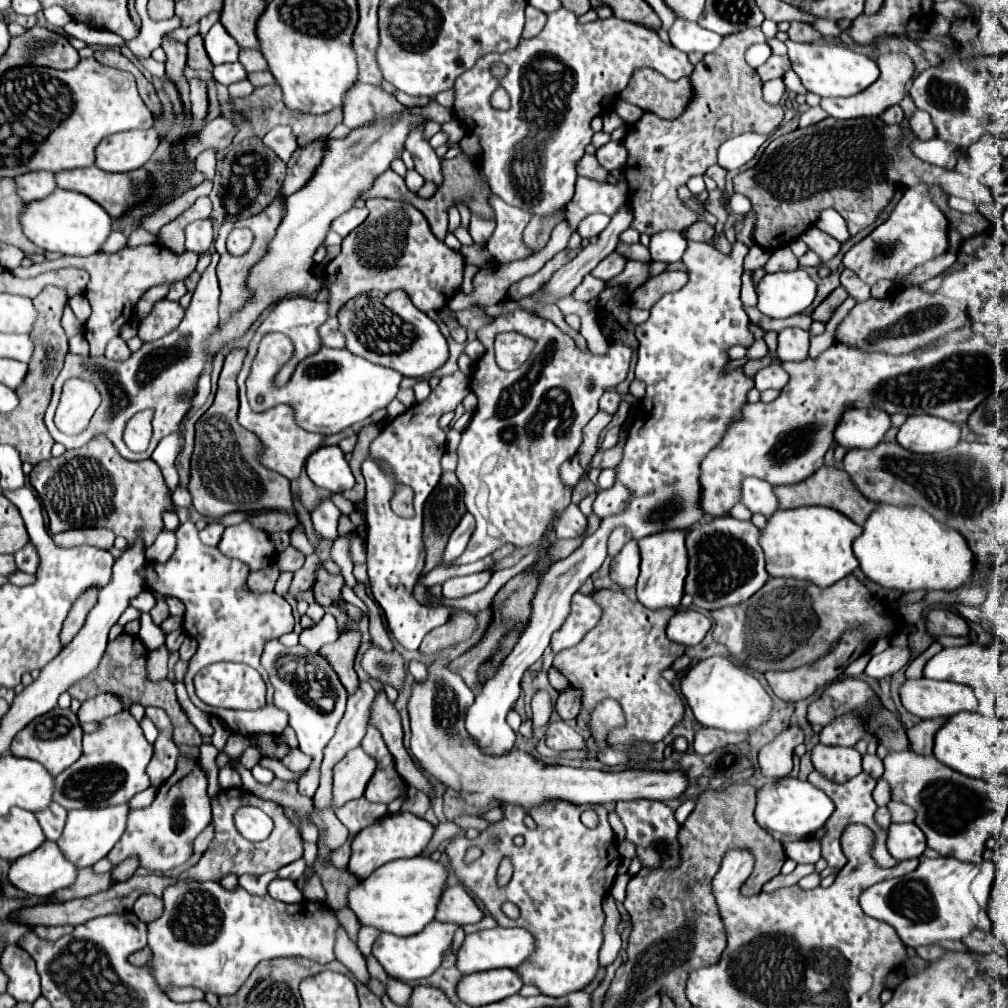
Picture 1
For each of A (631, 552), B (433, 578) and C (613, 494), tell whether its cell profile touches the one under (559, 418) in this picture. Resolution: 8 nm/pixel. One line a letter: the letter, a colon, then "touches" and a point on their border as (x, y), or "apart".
A: apart
B: touches (470, 562)
C: apart

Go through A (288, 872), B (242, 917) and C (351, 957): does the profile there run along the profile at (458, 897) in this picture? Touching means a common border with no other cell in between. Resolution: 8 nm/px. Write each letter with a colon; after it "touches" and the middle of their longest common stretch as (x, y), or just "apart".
A: apart
B: apart
C: apart

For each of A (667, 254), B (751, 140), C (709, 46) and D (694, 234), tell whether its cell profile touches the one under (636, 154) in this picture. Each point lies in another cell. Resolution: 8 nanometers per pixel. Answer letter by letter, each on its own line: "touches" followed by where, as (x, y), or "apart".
A: touches (667, 229)
B: touches (735, 136)
C: touches (717, 48)
D: touches (690, 225)

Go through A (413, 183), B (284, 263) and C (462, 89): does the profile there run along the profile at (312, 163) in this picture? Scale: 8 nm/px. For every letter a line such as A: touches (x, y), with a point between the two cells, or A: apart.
A: apart
B: touches (310, 179)
C: apart

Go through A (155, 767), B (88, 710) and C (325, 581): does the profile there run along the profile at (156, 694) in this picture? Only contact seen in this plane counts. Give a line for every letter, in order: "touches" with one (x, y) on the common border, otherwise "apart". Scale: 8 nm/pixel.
A: touches (168, 715)
B: touches (109, 693)
C: apart

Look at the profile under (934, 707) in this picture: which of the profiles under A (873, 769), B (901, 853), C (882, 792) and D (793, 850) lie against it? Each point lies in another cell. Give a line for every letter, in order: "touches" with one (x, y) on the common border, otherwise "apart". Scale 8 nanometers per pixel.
A: apart
B: apart
C: apart
D: apart

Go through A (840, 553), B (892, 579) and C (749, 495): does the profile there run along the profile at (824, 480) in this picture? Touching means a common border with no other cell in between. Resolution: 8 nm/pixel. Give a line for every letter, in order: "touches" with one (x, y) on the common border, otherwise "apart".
A: touches (825, 506)
B: touches (869, 513)
C: touches (776, 497)

